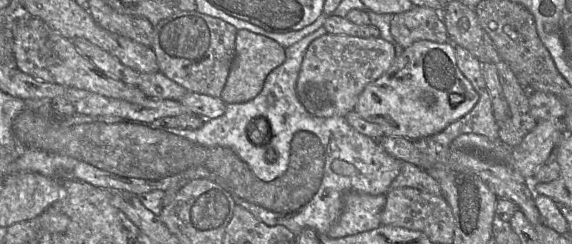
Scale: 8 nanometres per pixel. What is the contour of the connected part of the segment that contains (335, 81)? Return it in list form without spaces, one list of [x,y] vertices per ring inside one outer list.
[[[325,33],[322,36],[315,39],[314,41],[312,41],[306,50],[306,53],[304,55],[304,58],[301,64],[297,83],[296,83],[297,98],[300,101],[300,103],[303,105],[305,110],[313,116],[316,116],[316,117],[346,117],[346,115],[350,111],[354,110],[358,97],[363,91],[363,89],[368,84],[374,82],[379,77],[381,77],[392,65],[395,57],[396,57],[396,53],[395,53],[395,49],[393,45],[387,42],[386,40],[382,39],[381,37],[360,38],[360,37],[354,37],[354,36]]]

